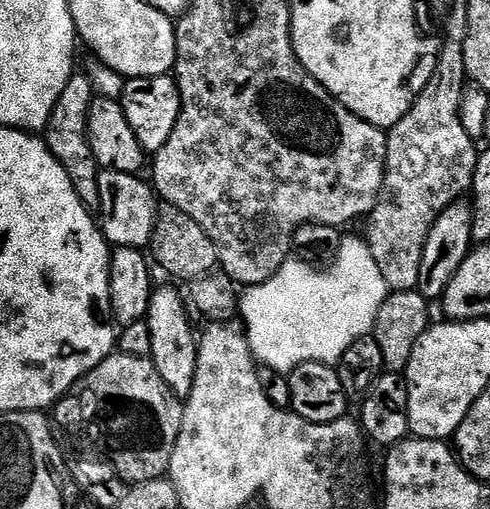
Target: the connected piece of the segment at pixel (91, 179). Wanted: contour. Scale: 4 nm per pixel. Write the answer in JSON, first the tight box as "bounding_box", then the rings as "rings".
{"bounding_box":[43,72,103,214],"rings":[[[82,72],[72,74],[65,89],[58,97],[57,104],[54,105],[53,112],[47,121],[47,126],[43,131],[43,139],[47,147],[64,168],[66,168],[69,178],[73,180],[75,191],[81,196],[82,202],[91,213],[97,214],[102,211],[103,201],[101,200],[99,175],[100,165],[88,140],[88,117],[90,106],[95,101],[93,86],[87,75]]]}

